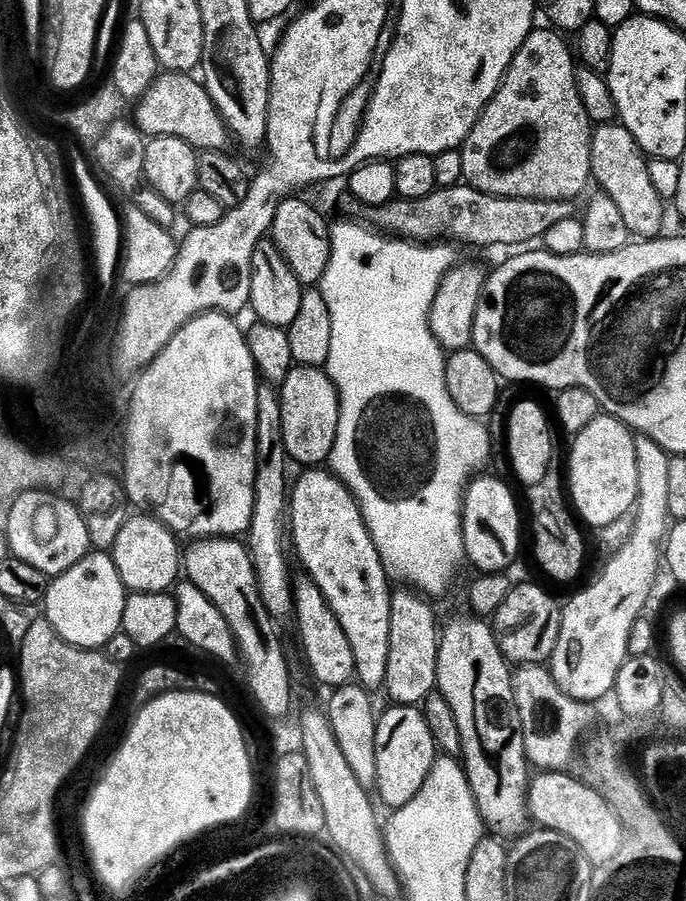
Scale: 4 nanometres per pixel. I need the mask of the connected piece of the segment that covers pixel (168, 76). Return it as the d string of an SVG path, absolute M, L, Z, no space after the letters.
M164 72L157 75L150 90L146 90L135 108L134 123L145 137L182 138L191 148L200 152L222 152L229 147L229 130L214 106L207 88L195 75L183 72Z

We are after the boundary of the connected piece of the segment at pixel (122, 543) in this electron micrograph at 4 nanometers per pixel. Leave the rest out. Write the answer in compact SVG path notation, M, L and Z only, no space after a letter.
M152 514L136 515L122 526L116 544L110 549L111 558L129 593L168 592L177 583L176 575L182 572L182 548L180 552L171 530L167 528L169 525L163 519L155 520Z

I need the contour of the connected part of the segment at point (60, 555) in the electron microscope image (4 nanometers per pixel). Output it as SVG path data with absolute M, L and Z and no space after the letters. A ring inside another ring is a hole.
M48 490L24 492L11 501L8 512L8 547L15 559L42 570L50 578L61 576L89 555L92 548L87 522L75 503Z

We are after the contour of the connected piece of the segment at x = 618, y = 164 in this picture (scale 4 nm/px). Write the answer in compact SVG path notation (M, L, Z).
M623 124L599 125L592 133L592 180L600 183L599 191L614 198L629 233L640 240L655 240L664 228L666 201L654 190L648 169L649 157L640 151L636 139Z

